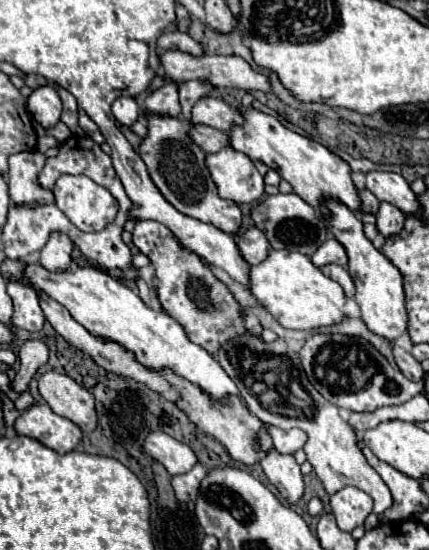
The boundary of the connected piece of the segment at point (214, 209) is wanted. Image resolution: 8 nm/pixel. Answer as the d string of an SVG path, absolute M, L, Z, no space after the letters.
M150 116L148 120L148 136L140 144L140 158L148 166L150 178L162 192L162 196L182 214L196 218L200 222L212 224L228 234L238 232L242 212L232 200L222 200L210 176L206 176L206 168L202 168L204 152L190 140L188 136L190 122L168 118L168 116Z

